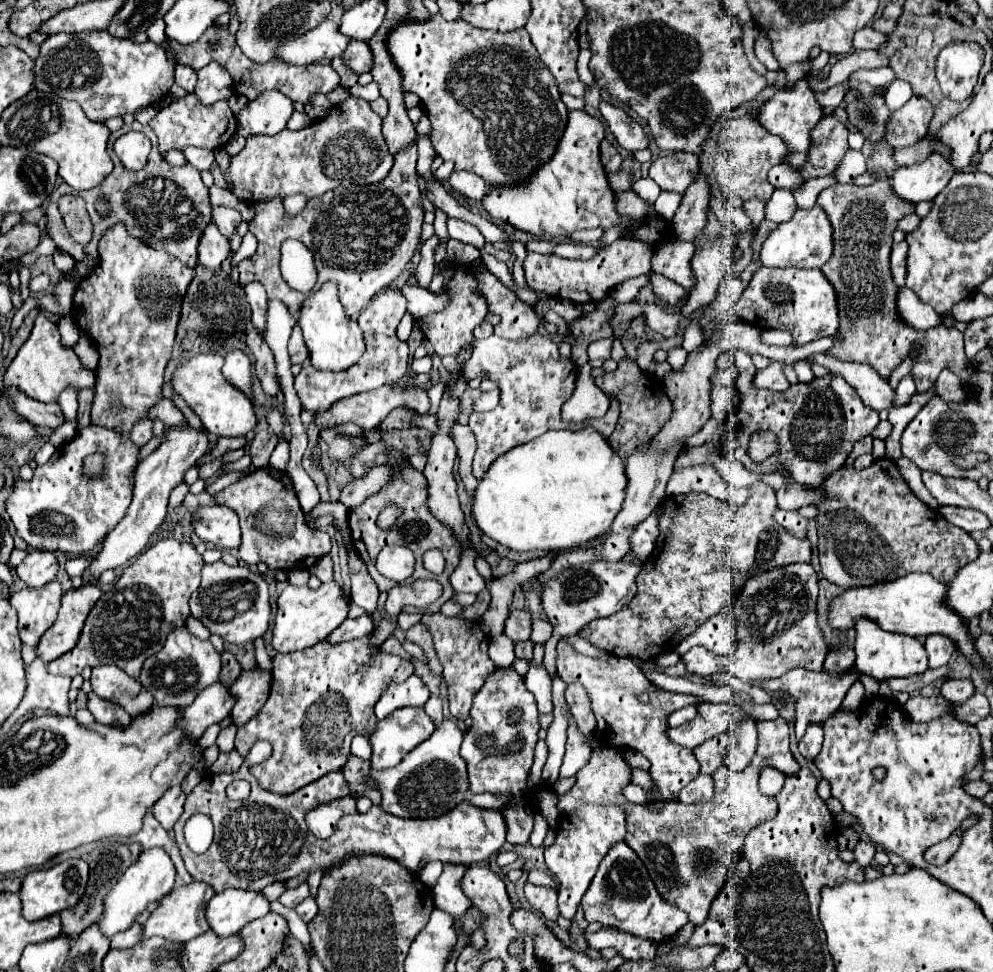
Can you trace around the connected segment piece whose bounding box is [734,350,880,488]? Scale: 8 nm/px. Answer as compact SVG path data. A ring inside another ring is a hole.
M737 350L734 354L734 366L738 370L736 376L736 388L742 394L742 402L740 402L740 410L738 410L738 430L736 430L736 442L738 446L734 448L734 460L742 462L746 470L754 472L754 474L770 474L776 470L786 470L798 484L806 486L806 488L820 488L820 484L838 468L842 468L844 460L848 458L848 454L852 452L854 442L858 442L862 436L872 434L872 430L878 426L880 418L878 412L872 408L866 408L862 404L862 400L856 396L856 390L850 388L842 376L824 376L824 378L816 378L816 384L792 384L786 392L770 392L770 390L760 390L754 388L754 376L757 372L751 355L743 350ZM754 430L774 430L780 442L780 452L776 456L770 456L766 462L762 464L754 464L748 456L748 438Z

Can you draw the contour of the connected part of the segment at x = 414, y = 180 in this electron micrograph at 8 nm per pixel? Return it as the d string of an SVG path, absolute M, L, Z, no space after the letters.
M416 144L412 148L406 148L404 152L400 152L400 156L394 158L394 168L390 170L390 174L380 182L380 184L372 184L372 186L350 186L350 188L336 188L326 192L324 196L318 198L310 198L306 208L294 216L288 218L282 198L274 198L274 200L264 200L264 202L256 202L254 210L256 216L250 222L250 232L258 238L258 250L252 258L242 260L238 264L240 270L240 284L246 286L250 282L260 282L266 288L268 300L282 300L288 310L292 312L292 316L296 318L296 312L300 310L300 304L304 302L306 294L290 288L282 274L280 274L280 244L288 238L300 240L314 256L314 266L318 272L318 282L328 282L328 280L336 280L338 282L338 290L340 290L340 302L344 306L344 310L348 312L348 316L360 314L360 310L374 298L378 296L384 288L388 288L406 268L406 264L412 260L414 250L418 250L420 246L420 230L422 230L422 198L420 198L420 188L418 188L418 172L416 172Z

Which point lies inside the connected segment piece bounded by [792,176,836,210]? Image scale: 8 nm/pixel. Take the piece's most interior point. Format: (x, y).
(806, 196)

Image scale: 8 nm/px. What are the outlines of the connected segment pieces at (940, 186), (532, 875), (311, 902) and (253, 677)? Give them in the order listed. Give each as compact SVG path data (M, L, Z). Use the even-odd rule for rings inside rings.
M932 154L924 164L896 170L892 178L892 188L902 200L918 204L924 200L934 200L936 194L946 188L952 174L954 168L948 164L948 160L940 154Z
M532 869L528 872L528 881L538 886L546 886L557 889L558 886L553 878L543 871Z
M306 898L302 904L298 904L296 912L298 912L298 916L300 916L304 922L310 922L310 920L316 916L316 912L318 912L316 900L314 900L314 898Z
M260 668L240 674L236 684L230 688L230 694L236 696L236 704L230 712L234 726L238 728L244 726L260 712L260 708L268 700L270 682L272 682L272 676Z

